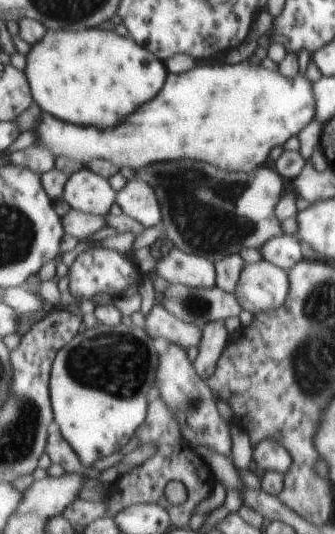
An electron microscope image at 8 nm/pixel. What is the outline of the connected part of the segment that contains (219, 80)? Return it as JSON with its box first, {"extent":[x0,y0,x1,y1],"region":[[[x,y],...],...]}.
{"extent":[33,61,315,171],"region":[[[245,61],[237,65],[209,65],[195,66],[181,75],[167,75],[167,85],[159,93],[159,99],[151,99],[147,107],[129,115],[119,123],[115,129],[99,131],[95,127],[67,123],[55,115],[42,112],[33,127],[37,135],[35,145],[47,147],[53,157],[67,157],[74,161],[86,164],[91,159],[104,159],[115,167],[140,167],[153,166],[154,163],[169,161],[169,159],[197,159],[211,163],[219,169],[227,171],[253,171],[261,161],[267,159],[269,151],[275,145],[283,145],[289,138],[293,138],[313,119],[315,115],[315,101],[311,93],[312,82],[305,79],[305,75],[283,77],[279,71],[270,71],[259,65],[248,65]]]}

